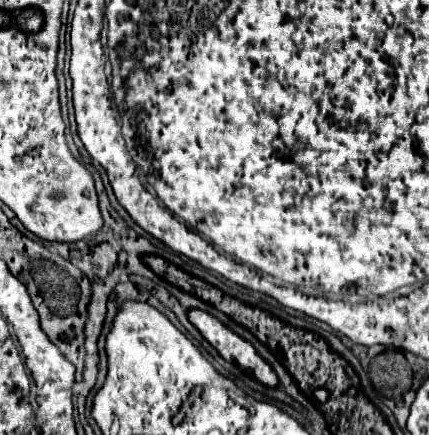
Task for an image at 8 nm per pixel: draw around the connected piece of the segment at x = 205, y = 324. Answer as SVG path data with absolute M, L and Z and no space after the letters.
M192 308L188 310L188 320L200 330L200 334L220 352L220 356L228 362L238 364L240 368L248 370L266 386L278 386L278 378L272 366L254 350L254 346L224 326L216 316Z

